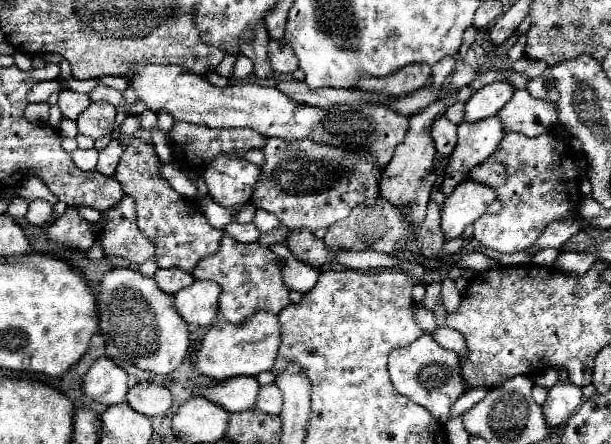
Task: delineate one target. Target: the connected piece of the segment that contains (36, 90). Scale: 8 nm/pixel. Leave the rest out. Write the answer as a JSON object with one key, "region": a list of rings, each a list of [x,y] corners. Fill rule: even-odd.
{"region":[[[51,80],[51,82],[37,82],[35,86],[31,86],[31,90],[27,92],[29,102],[47,102],[51,92],[59,90],[59,82]]]}

